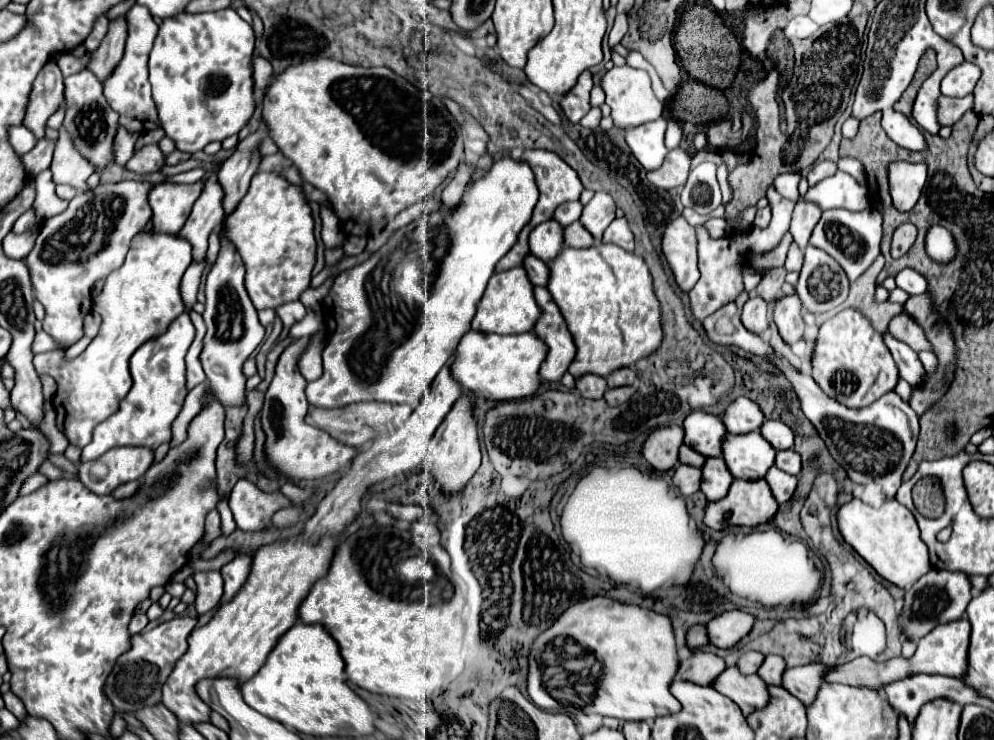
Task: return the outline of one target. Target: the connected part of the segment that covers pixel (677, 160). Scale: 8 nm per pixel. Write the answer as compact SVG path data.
M677 147L667 153L665 163L659 169L647 173L647 179L659 189L673 189L673 187L685 185L689 175L689 161L691 157Z

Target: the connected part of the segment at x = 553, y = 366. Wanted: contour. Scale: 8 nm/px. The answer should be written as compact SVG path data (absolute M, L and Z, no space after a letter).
M535 287L535 297L541 309L545 309L541 321L537 321L535 333L549 345L549 355L545 359L545 365L541 367L541 377L545 381L559 381L573 363L577 347L573 343L573 335L565 325L563 313L553 301L547 287Z

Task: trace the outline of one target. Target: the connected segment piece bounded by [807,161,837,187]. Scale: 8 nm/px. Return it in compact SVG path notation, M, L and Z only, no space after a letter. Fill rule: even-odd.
M821 161L821 163L813 165L813 169L807 173L809 187L817 185L817 183L819 183L819 181L823 181L825 177L831 177L835 171L837 171L837 165L831 165L831 161Z

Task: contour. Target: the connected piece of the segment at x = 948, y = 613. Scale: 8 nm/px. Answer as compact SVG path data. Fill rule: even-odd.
M931 569L927 577L919 579L911 589L907 589L901 625L907 637L917 641L923 635L927 635L937 623L961 619L969 601L971 601L971 581L965 573L949 573L949 571Z

